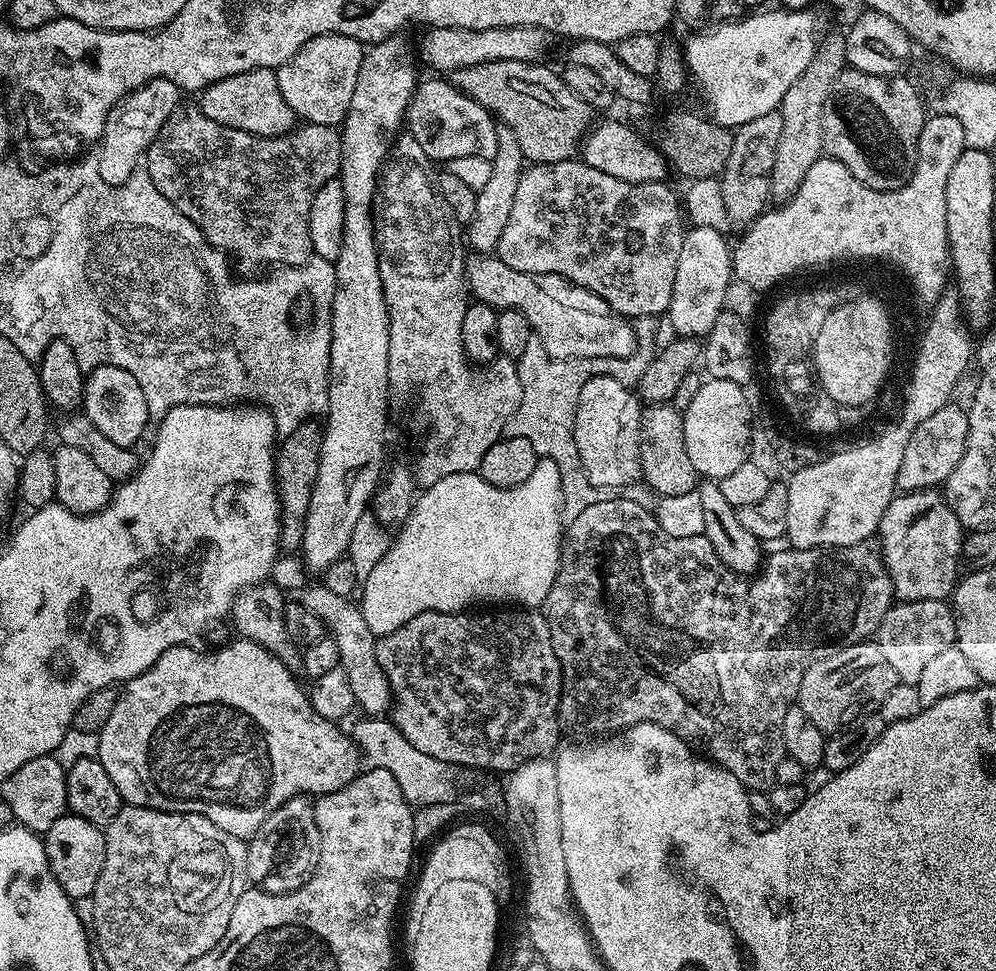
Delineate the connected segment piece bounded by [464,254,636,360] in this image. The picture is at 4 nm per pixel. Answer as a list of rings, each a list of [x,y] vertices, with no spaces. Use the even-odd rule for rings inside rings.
[[[472,254],[464,260],[466,287],[479,303],[497,310],[519,309],[542,342],[546,354],[563,360],[582,358],[625,358],[636,350],[635,327],[625,317],[611,311],[587,312],[572,304],[555,300],[535,277],[519,272],[495,254]]]

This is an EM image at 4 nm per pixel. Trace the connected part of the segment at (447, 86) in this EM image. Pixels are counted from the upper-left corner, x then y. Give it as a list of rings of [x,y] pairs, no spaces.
[[[421,79],[416,85],[416,92],[412,95],[411,102],[408,103],[406,132],[414,138],[414,142],[422,146],[429,161],[447,162],[454,158],[466,158],[467,156],[477,156],[491,161],[498,150],[497,121],[492,113],[487,112],[478,102],[474,102],[474,98],[470,98],[464,92],[459,92],[447,79],[432,79],[436,80]]]

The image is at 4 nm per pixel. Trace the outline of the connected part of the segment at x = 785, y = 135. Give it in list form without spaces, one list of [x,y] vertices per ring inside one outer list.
[[[825,35],[816,48],[814,58],[810,58],[810,66],[798,74],[798,82],[786,90],[779,106],[782,118],[782,138],[778,138],[778,150],[774,154],[774,170],[770,178],[770,196],[773,201],[789,200],[802,184],[802,178],[825,155],[822,138],[822,114],[826,106],[826,98],[834,86],[834,78],[842,74],[847,60],[847,46],[843,35]]]

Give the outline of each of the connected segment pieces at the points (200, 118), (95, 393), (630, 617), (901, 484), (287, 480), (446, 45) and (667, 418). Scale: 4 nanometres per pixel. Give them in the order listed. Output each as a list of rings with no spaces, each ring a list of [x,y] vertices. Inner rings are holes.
[[[184,102],[172,111],[170,118],[166,118],[166,122],[162,122],[162,130],[158,130],[154,142],[148,147],[146,167],[154,186],[158,186],[160,193],[183,216],[190,218],[194,222],[194,226],[200,228],[200,233],[207,238],[212,247],[219,248],[225,254],[236,252],[237,258],[244,264],[272,264],[268,266],[300,268],[305,262],[311,260],[314,255],[312,243],[310,242],[310,202],[314,202],[314,194],[318,194],[318,190],[322,190],[322,186],[326,186],[326,182],[339,177],[340,159],[343,153],[344,146],[341,133],[330,124],[309,124],[304,122],[293,128],[286,136],[255,136],[246,130],[222,126],[222,122],[214,122],[214,118],[206,118],[206,114],[202,114],[199,107],[192,105],[191,108],[187,102]]]
[[[100,364],[87,373],[84,381],[84,398],[82,401],[84,415],[102,430],[110,442],[123,448],[132,448],[140,440],[144,427],[150,424],[146,410],[146,394],[142,394],[142,386],[138,386],[138,378],[130,374],[130,370],[122,370],[113,364]]]
[[[598,498],[590,506],[586,506],[586,510],[582,510],[582,514],[578,514],[578,518],[574,518],[574,522],[566,525],[562,532],[562,543],[560,546],[560,569],[556,572],[554,578],[554,586],[550,586],[550,594],[546,594],[542,605],[542,614],[548,623],[550,630],[550,642],[554,642],[554,654],[560,663],[560,723],[565,729],[568,728],[572,732],[585,732],[585,737],[600,738],[605,734],[615,734],[622,732],[624,729],[641,724],[642,722],[650,722],[662,726],[666,730],[673,732],[678,738],[682,738],[687,742],[688,747],[697,753],[703,754],[713,764],[719,764],[725,768],[730,774],[734,774],[734,778],[738,778],[738,782],[742,782],[745,788],[751,792],[765,792],[776,783],[775,774],[777,773],[778,762],[786,757],[784,751],[784,739],[782,738],[782,722],[786,718],[786,710],[790,710],[797,703],[800,694],[800,683],[802,682],[802,674],[806,674],[806,670],[814,662],[818,662],[822,658],[826,658],[830,654],[834,654],[838,650],[842,650],[851,644],[859,644],[862,640],[875,637],[878,626],[882,622],[882,618],[892,607],[894,597],[892,595],[892,583],[890,576],[884,565],[884,560],[880,557],[879,551],[875,547],[871,548],[871,543],[851,544],[850,546],[842,546],[841,548],[790,548],[782,553],[774,553],[769,555],[763,561],[762,567],[758,574],[749,578],[747,575],[730,570],[726,566],[726,562],[722,562],[722,558],[718,558],[718,554],[714,550],[714,546],[709,542],[707,536],[700,535],[694,537],[671,537],[662,530],[655,515],[651,511],[648,512],[636,500],[604,500]]]
[[[945,406],[930,414],[904,444],[904,453],[900,463],[900,472],[896,475],[897,489],[905,492],[932,490],[943,485],[948,475],[958,466],[964,452],[964,442],[968,433],[968,417],[965,409]]]
[[[305,422],[287,433],[279,441],[276,453],[276,487],[282,505],[282,548],[292,552],[304,542],[304,519],[310,506],[310,494],[318,478],[318,462],[322,446],[322,428],[319,423]]]
[[[514,26],[513,28],[491,28],[490,30],[474,30],[473,28],[434,28],[429,27],[427,29],[428,32],[424,37],[420,40],[420,60],[419,63],[423,65],[425,64],[428,68],[433,68],[433,73],[436,74],[451,74],[457,72],[458,70],[462,70],[466,66],[478,66],[482,62],[526,62],[527,64],[535,64],[537,62],[543,61],[545,59],[544,55],[548,52],[548,47],[551,46],[552,40],[554,41],[553,33],[548,32],[544,28],[539,28],[538,26]]]
[[[671,403],[648,404],[640,413],[640,471],[643,483],[648,483],[656,491],[657,497],[686,494],[697,487],[698,475],[691,465],[683,438],[683,420],[681,409]]]

